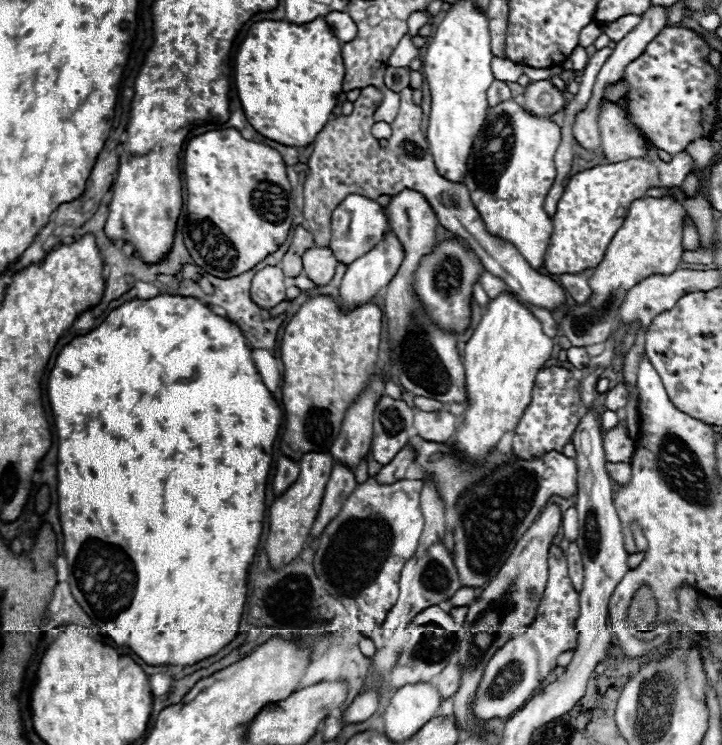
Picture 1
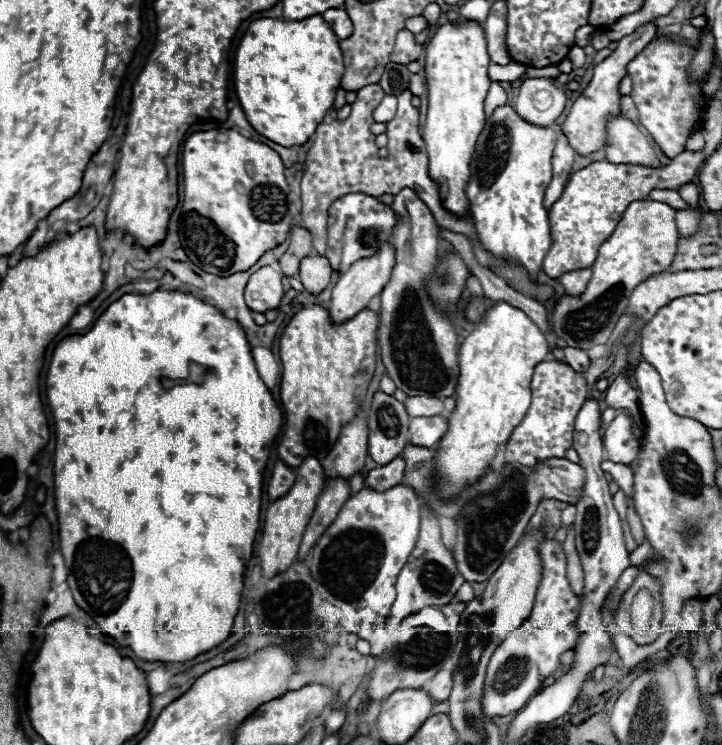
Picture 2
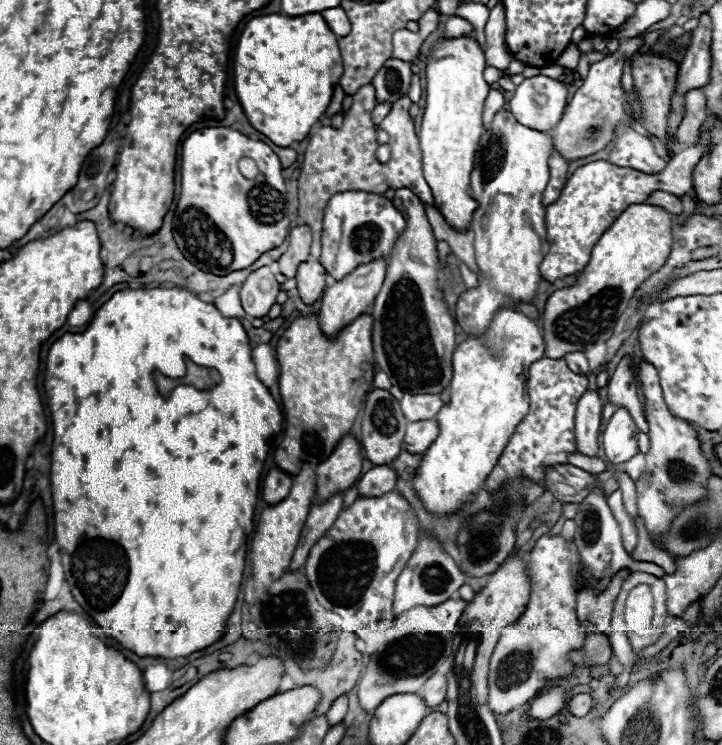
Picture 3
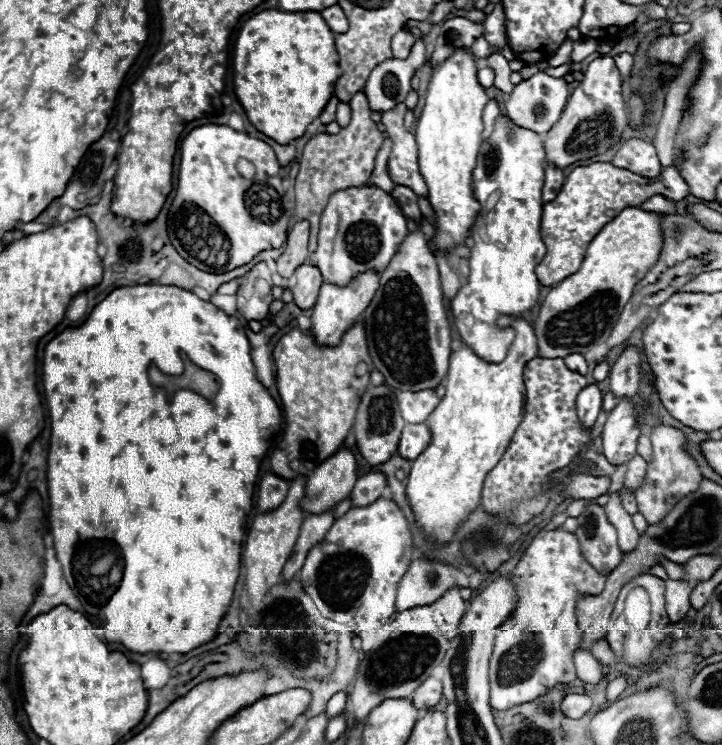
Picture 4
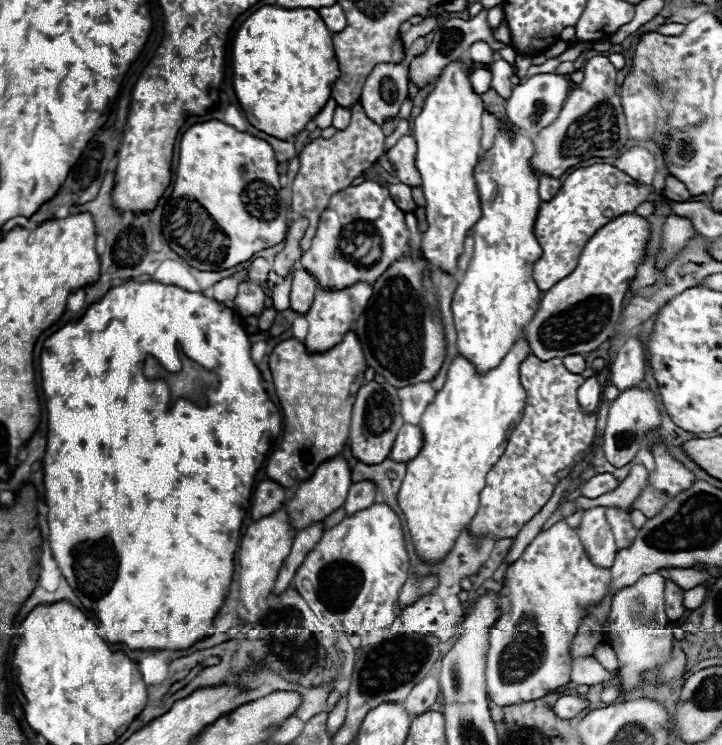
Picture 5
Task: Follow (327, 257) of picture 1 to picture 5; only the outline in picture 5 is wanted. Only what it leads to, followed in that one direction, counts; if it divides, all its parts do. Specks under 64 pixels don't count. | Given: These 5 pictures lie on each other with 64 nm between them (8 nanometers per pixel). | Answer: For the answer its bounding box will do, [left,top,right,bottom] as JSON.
[290,270,316,314]

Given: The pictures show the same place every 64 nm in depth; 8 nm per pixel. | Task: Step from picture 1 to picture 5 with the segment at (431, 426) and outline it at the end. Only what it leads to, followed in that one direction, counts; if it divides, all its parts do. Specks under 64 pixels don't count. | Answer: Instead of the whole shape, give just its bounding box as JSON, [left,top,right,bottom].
[390,424,422,462]

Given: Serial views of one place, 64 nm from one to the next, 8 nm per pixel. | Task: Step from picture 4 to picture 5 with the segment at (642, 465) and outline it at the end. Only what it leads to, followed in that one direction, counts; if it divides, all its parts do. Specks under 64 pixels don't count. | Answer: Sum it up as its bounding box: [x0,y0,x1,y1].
[576,464,648,512]

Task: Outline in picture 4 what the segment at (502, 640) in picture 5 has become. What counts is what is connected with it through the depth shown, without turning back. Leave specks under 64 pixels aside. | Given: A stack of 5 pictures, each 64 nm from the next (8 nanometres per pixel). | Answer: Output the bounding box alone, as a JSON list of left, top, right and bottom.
[490,530,606,710]

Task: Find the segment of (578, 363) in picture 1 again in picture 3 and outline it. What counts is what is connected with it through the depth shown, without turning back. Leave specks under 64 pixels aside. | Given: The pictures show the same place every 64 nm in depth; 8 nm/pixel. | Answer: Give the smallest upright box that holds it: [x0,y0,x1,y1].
[564,352,590,374]

